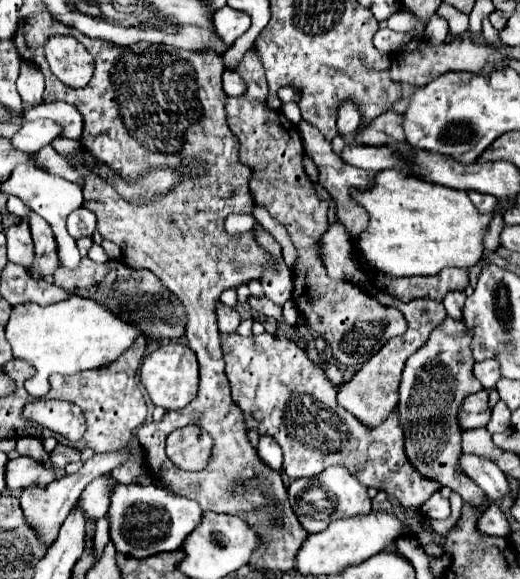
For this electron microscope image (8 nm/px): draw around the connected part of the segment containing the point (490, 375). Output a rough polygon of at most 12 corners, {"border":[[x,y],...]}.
{"border":[[493,359],[473,366],[475,378],[489,390],[501,377]]}

